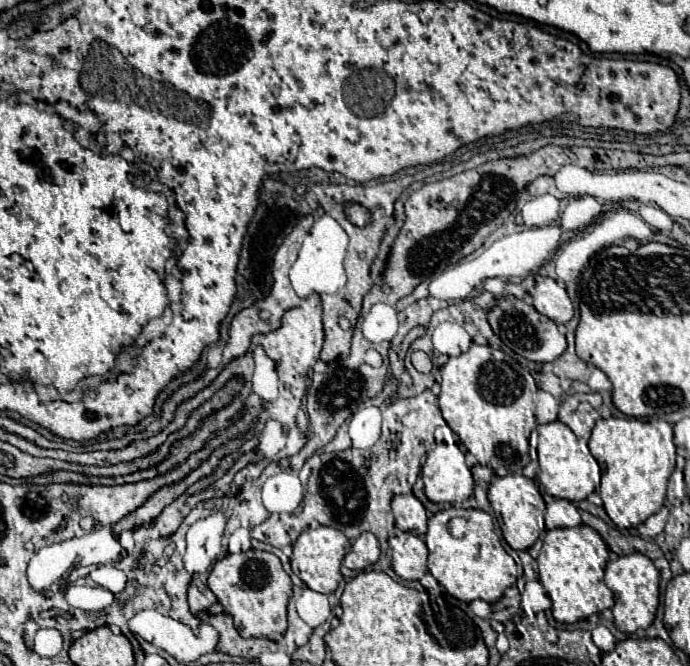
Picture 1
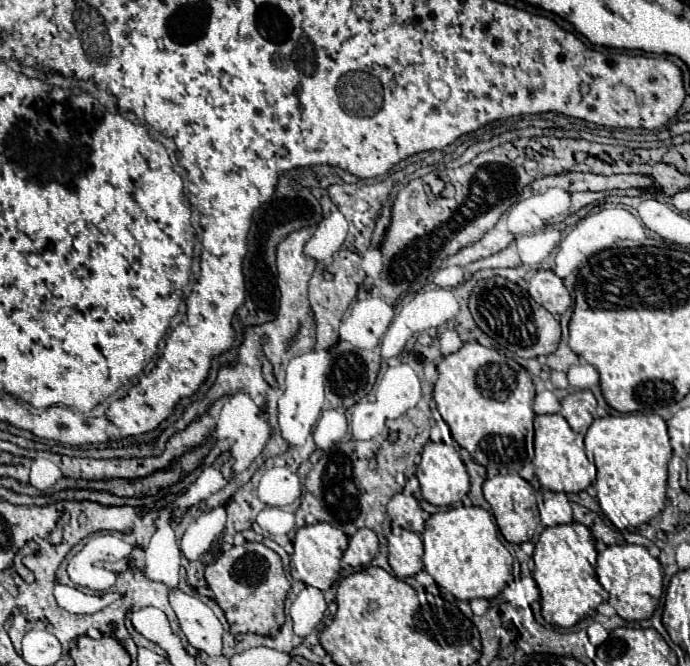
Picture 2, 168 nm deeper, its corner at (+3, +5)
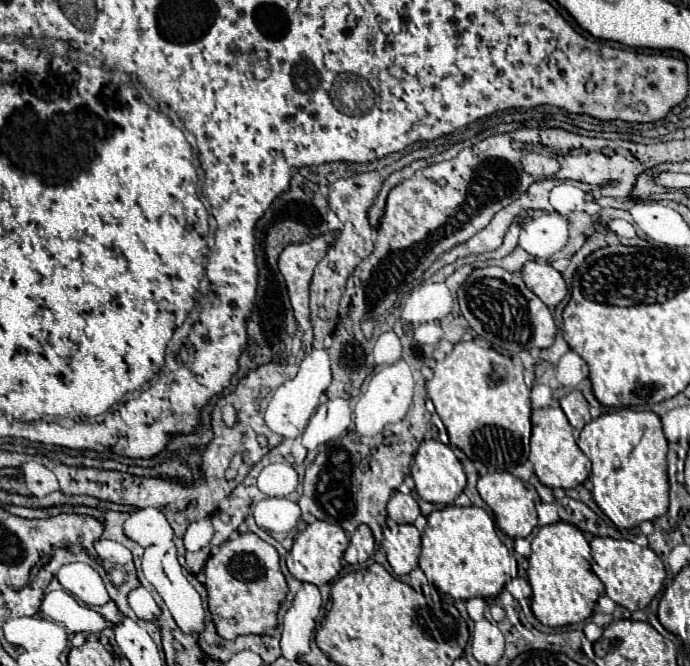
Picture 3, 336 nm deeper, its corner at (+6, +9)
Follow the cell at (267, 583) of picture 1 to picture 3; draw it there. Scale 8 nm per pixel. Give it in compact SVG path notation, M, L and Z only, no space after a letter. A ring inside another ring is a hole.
M254 533L240 535L234 541L224 541L220 545L220 551L208 557L204 565L204 575L208 607L212 611L216 629L224 639L236 639L238 635L250 633L260 635L266 629L276 627L276 613L288 593L288 587L280 571L278 551L272 545L262 541Z

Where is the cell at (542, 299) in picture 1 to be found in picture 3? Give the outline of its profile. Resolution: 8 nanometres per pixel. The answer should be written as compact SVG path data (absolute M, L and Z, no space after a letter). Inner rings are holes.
M528 261L522 269L522 279L548 307L556 307L566 297L566 283L550 263Z

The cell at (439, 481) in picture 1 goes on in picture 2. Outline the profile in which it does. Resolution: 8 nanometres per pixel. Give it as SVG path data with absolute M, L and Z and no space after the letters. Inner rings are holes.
M429 441L423 447L421 463L417 465L417 479L421 485L423 499L429 501L431 505L449 507L449 505L455 505L457 501L461 501L469 493L469 475L467 475L467 469L459 457L459 451L455 447L445 445L443 441L441 443Z

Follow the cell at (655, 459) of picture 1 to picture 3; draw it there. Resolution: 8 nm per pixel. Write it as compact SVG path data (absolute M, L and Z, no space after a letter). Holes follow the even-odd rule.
M632 409L604 413L584 425L578 447L592 461L594 489L590 480L583 485L592 490L596 505L618 529L638 527L642 521L652 521L668 511L668 441L656 413Z

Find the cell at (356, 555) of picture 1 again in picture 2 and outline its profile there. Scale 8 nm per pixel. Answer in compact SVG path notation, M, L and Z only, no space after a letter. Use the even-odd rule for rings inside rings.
M359 529L349 539L349 547L343 555L343 561L351 567L367 567L371 559L377 555L377 549L379 549L377 535L371 529Z

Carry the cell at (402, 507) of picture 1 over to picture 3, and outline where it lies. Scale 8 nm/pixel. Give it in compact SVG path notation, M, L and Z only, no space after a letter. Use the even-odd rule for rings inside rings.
M396 491L388 501L388 515L396 523L414 523L420 515L420 507L412 495L404 495Z

